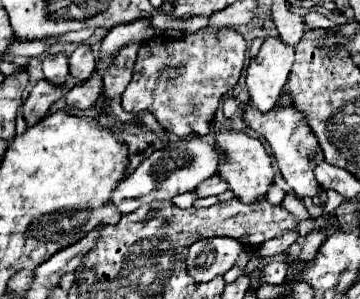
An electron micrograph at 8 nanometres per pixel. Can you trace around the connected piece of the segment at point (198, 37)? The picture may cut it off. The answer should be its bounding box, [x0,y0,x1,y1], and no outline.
[122,28,246,138]

